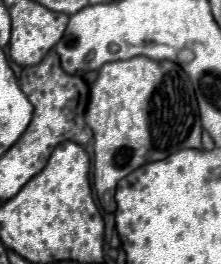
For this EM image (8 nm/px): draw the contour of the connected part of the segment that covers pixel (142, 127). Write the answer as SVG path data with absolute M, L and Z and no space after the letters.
M136 56L108 62L90 86L85 122L93 132L93 187L104 212L116 212L116 184L146 162L164 160L184 148L202 148L202 124L194 88L180 64Z

